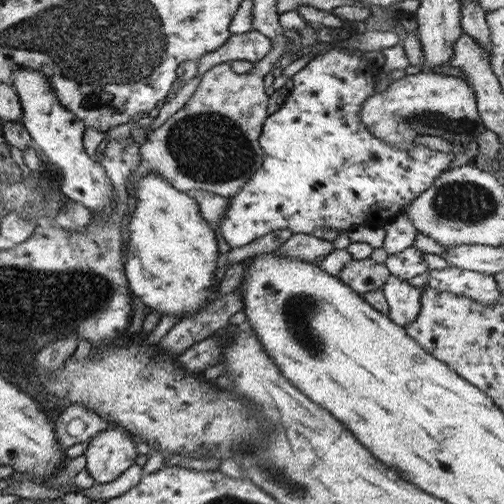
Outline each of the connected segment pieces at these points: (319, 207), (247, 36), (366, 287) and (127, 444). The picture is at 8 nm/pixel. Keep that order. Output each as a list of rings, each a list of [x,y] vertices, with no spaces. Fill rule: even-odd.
[[[344,47],[333,49],[323,48],[319,55],[313,57],[304,67],[290,77],[292,82],[291,89],[287,91],[286,97],[277,108],[277,111],[266,116],[261,127],[261,132],[259,133],[258,145],[261,147],[261,152],[263,153],[261,167],[251,174],[251,178],[239,188],[237,194],[227,199],[225,216],[221,218],[221,222],[217,224],[217,227],[212,226],[213,229],[219,228],[221,236],[231,249],[245,246],[258,237],[280,229],[288,229],[292,234],[311,233],[313,229],[317,229],[318,227],[325,227],[337,231],[348,231],[355,227],[355,225],[364,224],[365,220],[369,220],[371,216],[397,214],[402,208],[407,207],[408,204],[426,188],[429,188],[429,185],[433,183],[437,176],[444,170],[447,170],[450,162],[455,159],[456,153],[466,151],[465,148],[467,148],[467,145],[463,144],[453,144],[453,148],[447,153],[430,150],[428,147],[413,144],[409,148],[401,150],[401,148],[395,148],[395,146],[391,146],[391,144],[385,144],[383,140],[379,140],[379,138],[375,138],[373,134],[369,134],[367,128],[365,128],[365,126],[361,124],[361,120],[359,120],[359,109],[361,109],[363,101],[373,93],[374,84],[379,78],[381,71],[382,68],[380,66],[365,58],[364,54],[359,51],[347,50],[347,48]]]
[[[255,30],[243,34],[230,34],[217,50],[199,57],[197,72],[202,75],[217,62],[228,63],[232,60],[247,60],[251,64],[261,60],[271,49],[271,40]]]
[[[370,258],[364,260],[351,260],[343,264],[337,278],[346,284],[353,292],[363,294],[372,292],[385,285],[385,279],[390,273],[383,263],[378,264]]]
[[[108,427],[87,440],[85,470],[96,483],[115,480],[134,464],[138,455],[130,435],[119,428]]]

